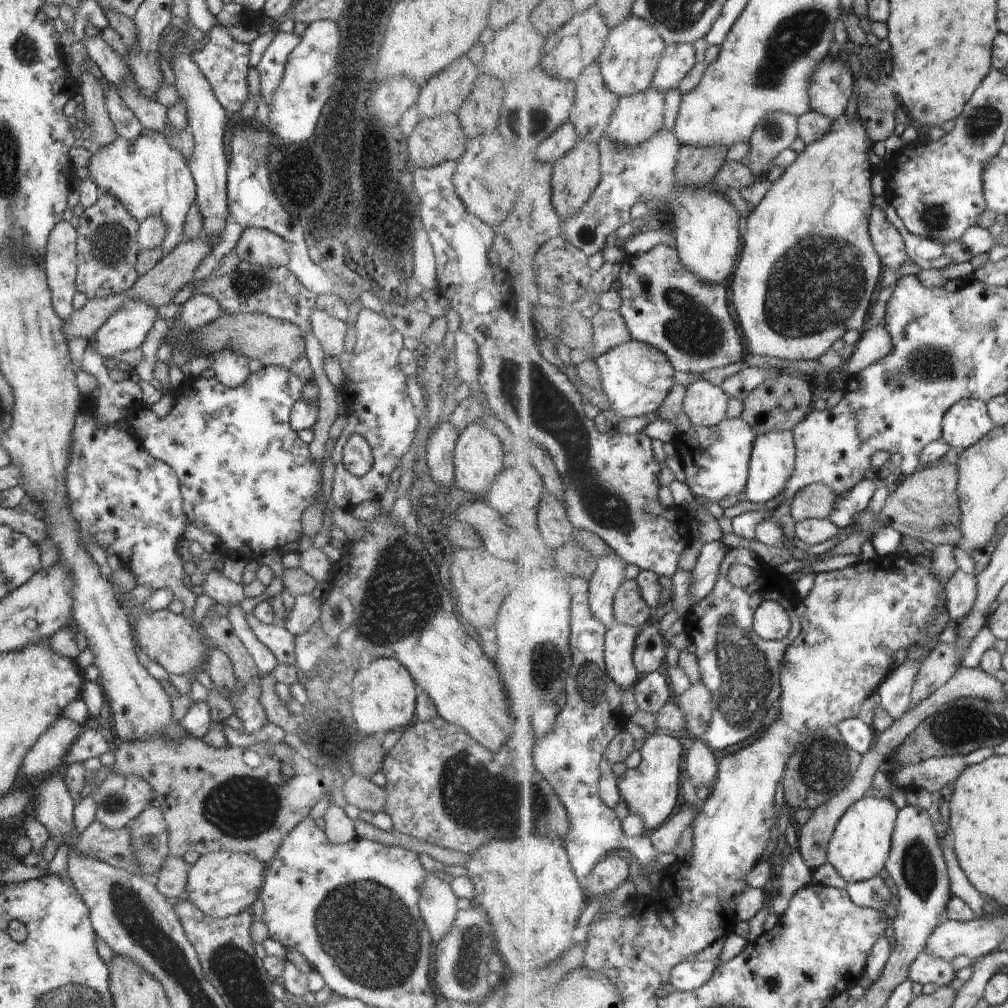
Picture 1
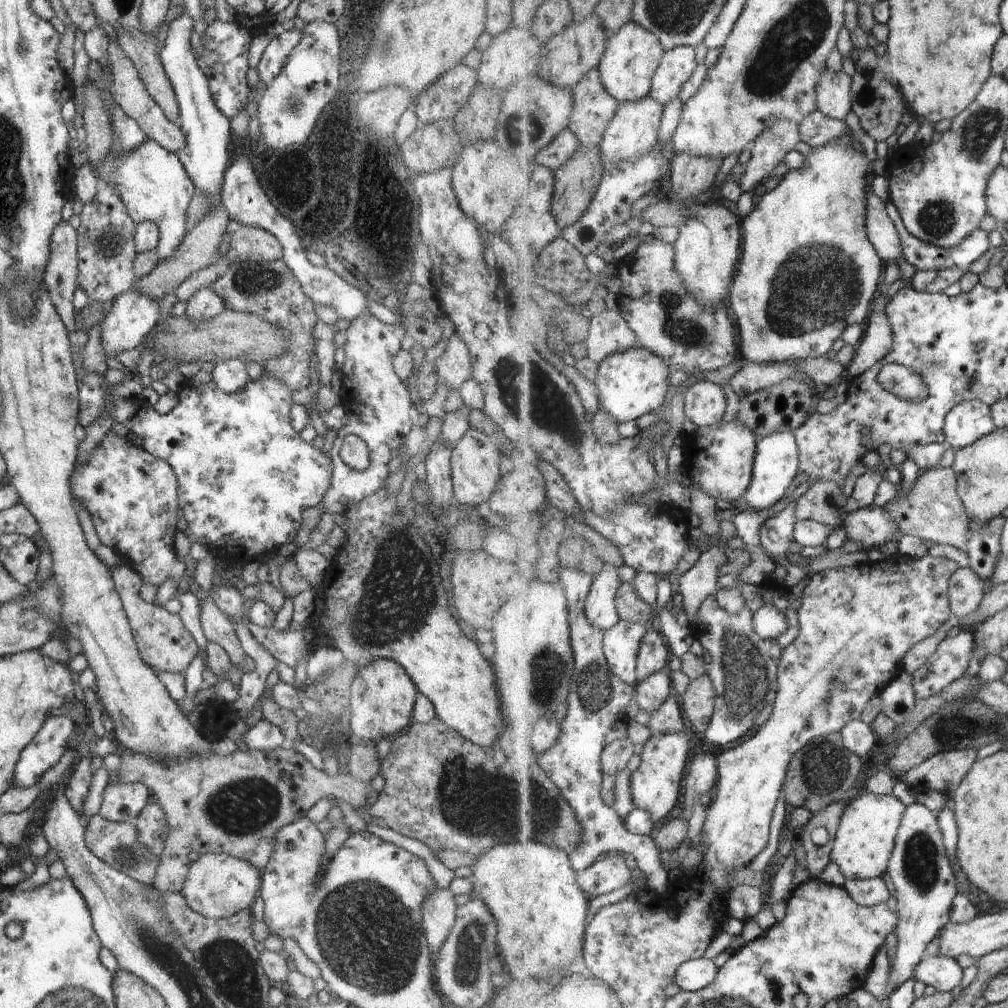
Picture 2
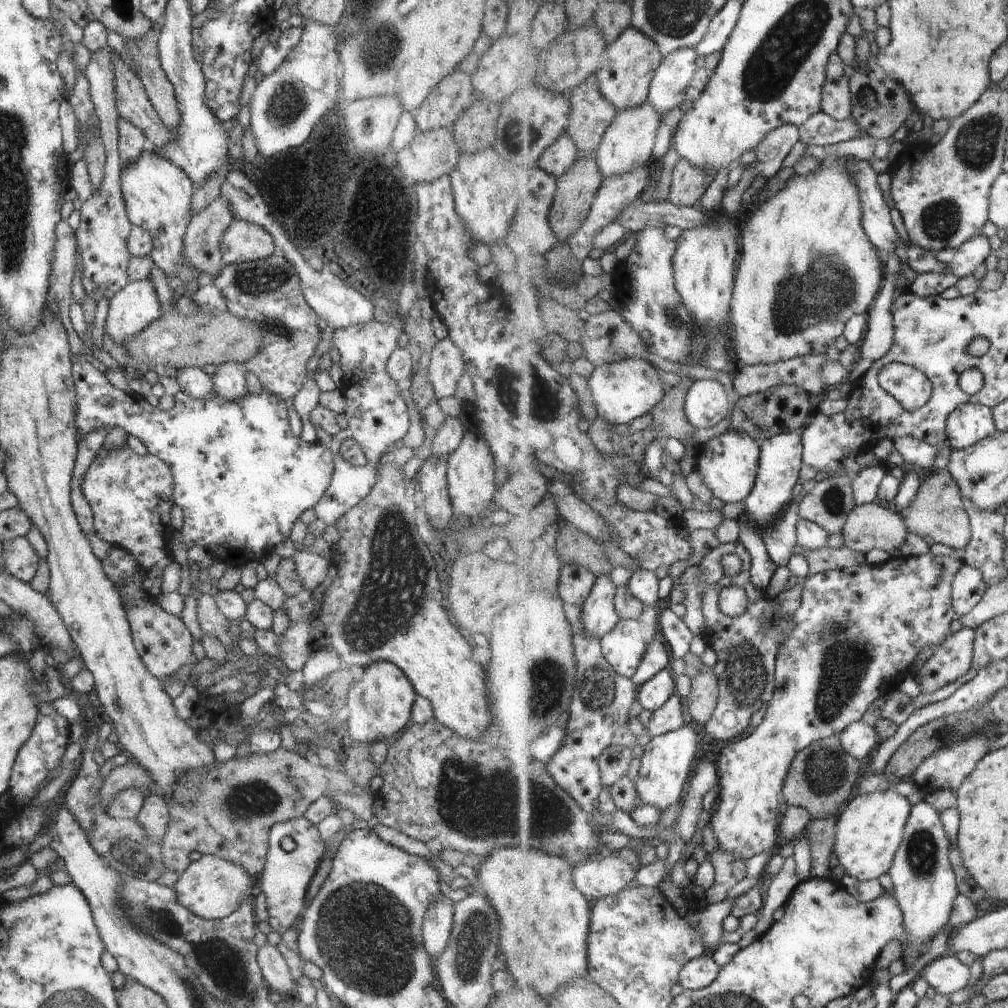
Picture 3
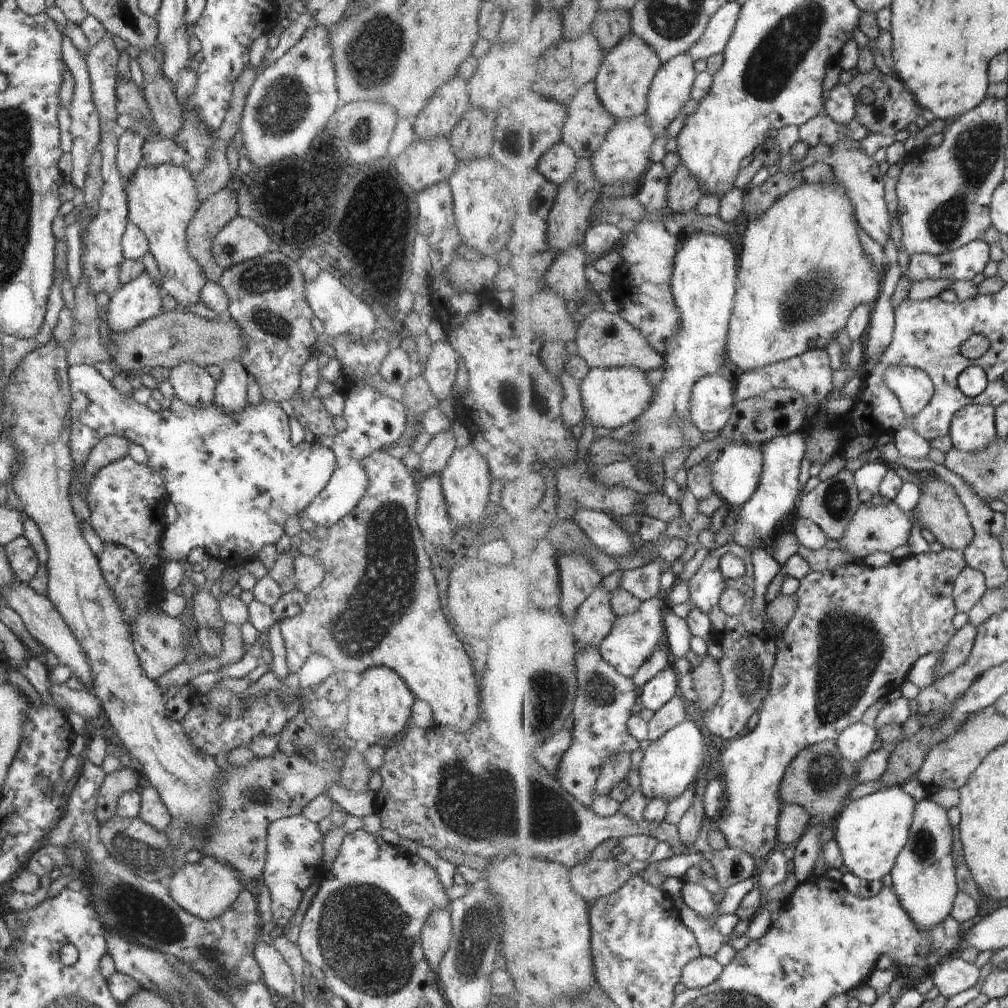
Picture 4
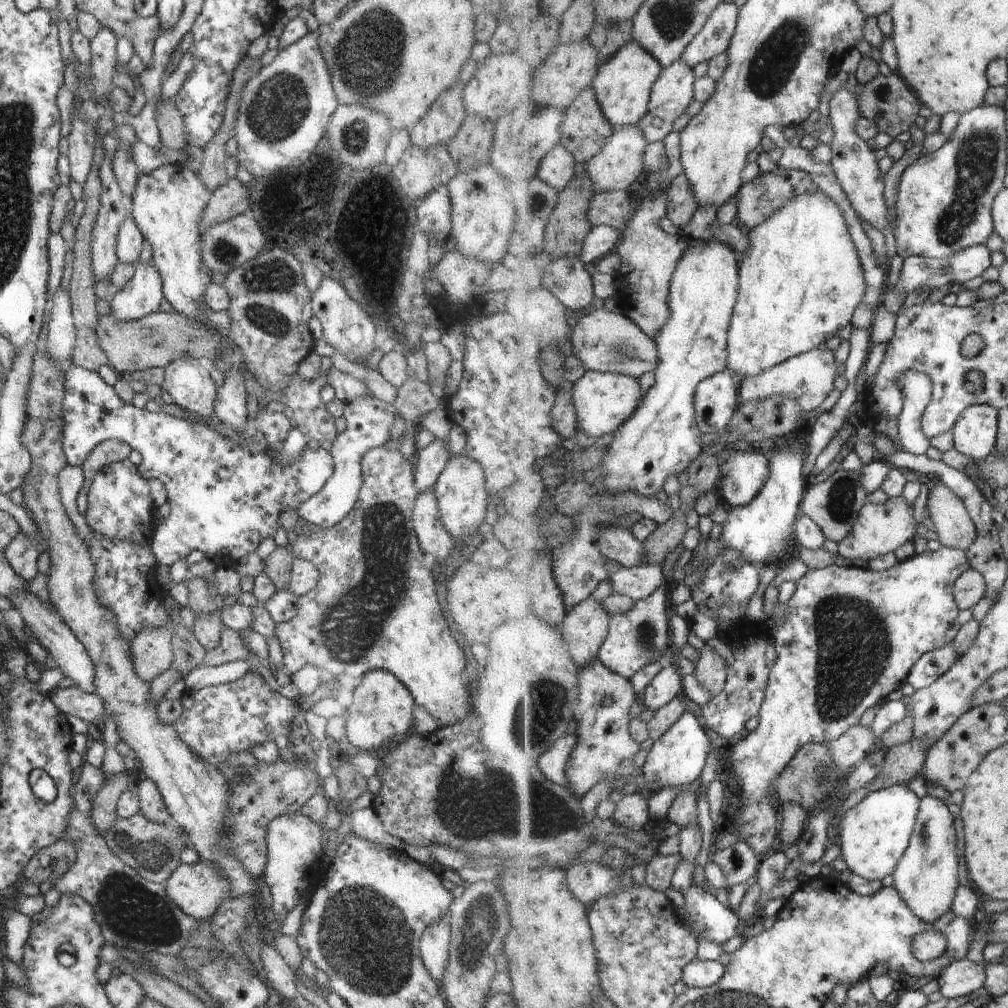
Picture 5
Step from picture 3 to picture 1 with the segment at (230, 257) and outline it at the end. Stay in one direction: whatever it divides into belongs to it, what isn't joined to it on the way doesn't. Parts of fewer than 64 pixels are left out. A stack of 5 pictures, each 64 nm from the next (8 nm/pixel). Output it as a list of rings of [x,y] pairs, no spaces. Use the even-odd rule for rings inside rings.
[[[247,228],[234,248],[241,261],[280,268],[290,262],[290,244],[266,229]]]

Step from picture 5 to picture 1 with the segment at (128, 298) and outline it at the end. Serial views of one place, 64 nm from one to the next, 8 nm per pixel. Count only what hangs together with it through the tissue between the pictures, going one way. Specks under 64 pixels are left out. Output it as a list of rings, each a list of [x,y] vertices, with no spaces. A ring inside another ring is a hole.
[[[126,302],[98,329],[94,349],[104,359],[117,357],[141,346],[156,322],[157,308],[146,302]]]

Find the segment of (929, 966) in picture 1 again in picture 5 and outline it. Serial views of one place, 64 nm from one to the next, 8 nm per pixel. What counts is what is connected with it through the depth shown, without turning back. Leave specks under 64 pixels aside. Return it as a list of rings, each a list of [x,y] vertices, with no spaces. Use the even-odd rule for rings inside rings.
[[[966,958],[950,964],[938,982],[944,996],[954,1000],[986,987],[986,978],[988,975],[984,964]]]

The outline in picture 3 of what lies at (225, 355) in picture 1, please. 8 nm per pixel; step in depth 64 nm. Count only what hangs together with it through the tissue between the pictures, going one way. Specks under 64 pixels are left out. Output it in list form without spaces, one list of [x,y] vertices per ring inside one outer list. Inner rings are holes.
[[[236,361],[217,365],[212,378],[216,394],[224,400],[242,400],[242,396],[248,393],[246,371],[245,363]]]

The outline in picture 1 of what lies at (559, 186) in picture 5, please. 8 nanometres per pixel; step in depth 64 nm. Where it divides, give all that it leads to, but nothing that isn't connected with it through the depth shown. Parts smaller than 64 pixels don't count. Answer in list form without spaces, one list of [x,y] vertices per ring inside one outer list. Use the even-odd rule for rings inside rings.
[[[570,121],[564,127],[558,128],[545,143],[541,144],[540,150],[536,152],[536,161],[550,162],[555,165],[560,158],[570,154],[582,140],[582,134]]]

